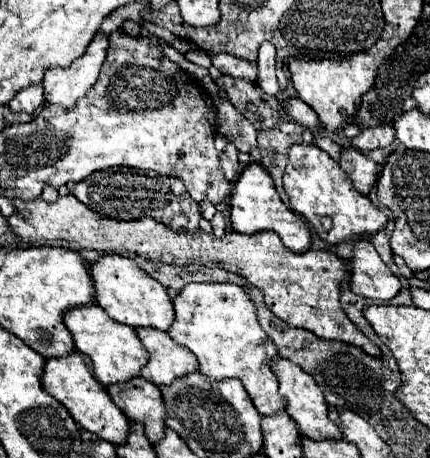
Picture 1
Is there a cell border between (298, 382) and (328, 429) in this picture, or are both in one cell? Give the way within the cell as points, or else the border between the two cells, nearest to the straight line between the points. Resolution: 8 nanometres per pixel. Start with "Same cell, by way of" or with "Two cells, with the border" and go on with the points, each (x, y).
Same cell, by way of (312, 406), (323, 421), (326, 429)

